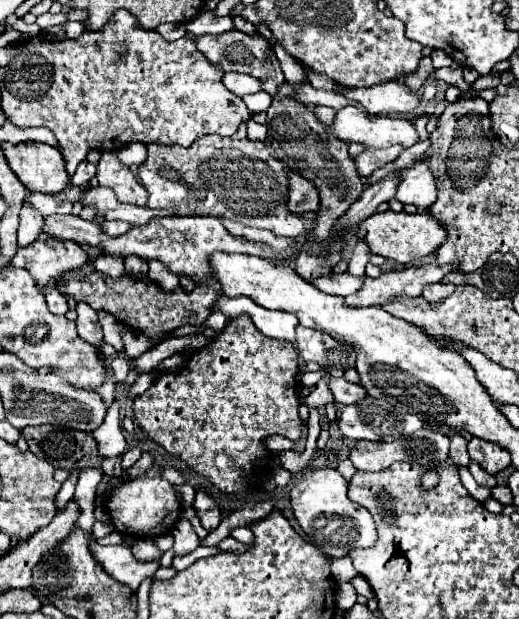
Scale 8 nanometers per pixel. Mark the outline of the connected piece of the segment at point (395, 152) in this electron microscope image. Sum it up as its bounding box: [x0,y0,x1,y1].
[354,146,402,178]

